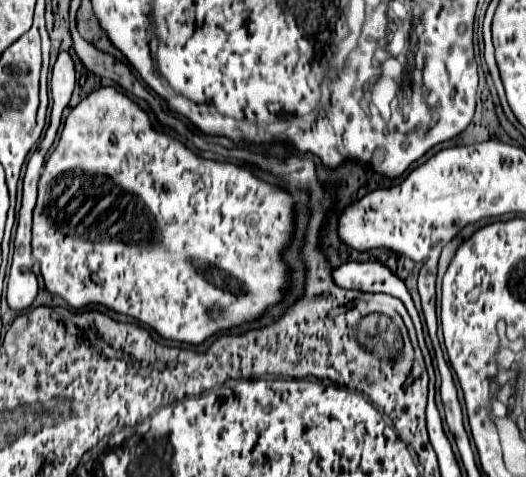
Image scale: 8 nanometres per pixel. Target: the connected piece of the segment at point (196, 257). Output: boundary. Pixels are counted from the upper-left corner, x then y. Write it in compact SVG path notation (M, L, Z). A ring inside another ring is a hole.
M99 88L71 110L65 120L59 144L45 162L39 180L39 198L33 210L33 256L41 266L43 280L47 280L45 288L51 294L59 294L69 306L83 308L87 304L105 304L121 314L133 316L139 322L149 324L167 340L201 344L205 338L213 336L219 330L229 330L233 326L239 326L241 322L259 318L267 306L277 304L283 298L283 290L289 278L285 264L281 262L281 252L289 244L291 232L293 198L287 192L257 180L253 171L245 166L203 160L203 157L185 148L181 142L173 140L163 132L153 130L149 124L149 116L123 92L115 88Z

